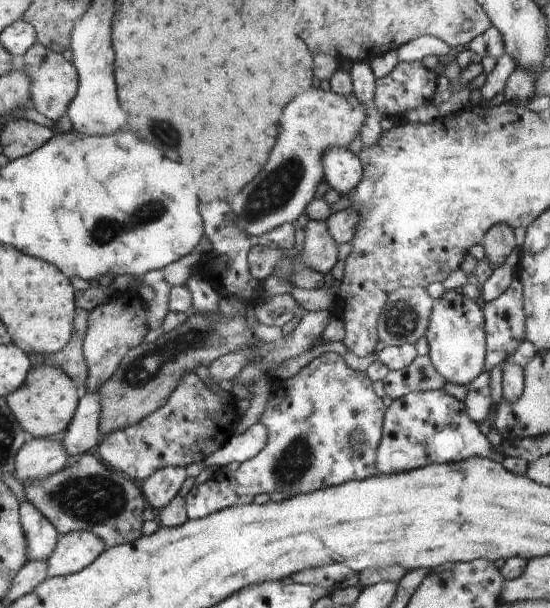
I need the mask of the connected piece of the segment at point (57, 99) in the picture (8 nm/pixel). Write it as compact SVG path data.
M38 42L21 58L25 73L31 75L31 106L47 119L57 123L78 94L78 69L65 60L62 54L46 49Z

